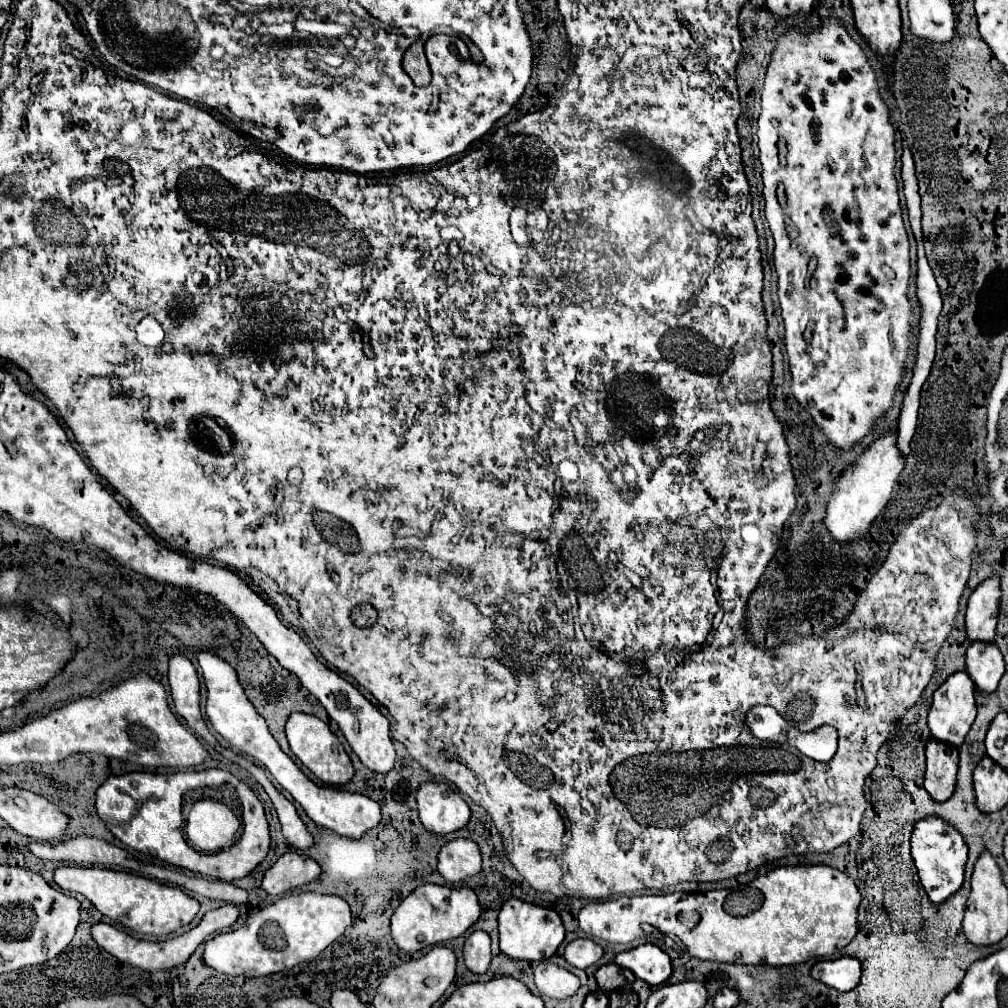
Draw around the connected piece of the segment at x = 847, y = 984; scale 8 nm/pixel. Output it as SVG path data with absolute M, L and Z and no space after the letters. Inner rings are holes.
M837 958L837 960L823 960L817 962L811 970L815 980L839 990L849 992L859 984L861 978L861 962L857 958Z

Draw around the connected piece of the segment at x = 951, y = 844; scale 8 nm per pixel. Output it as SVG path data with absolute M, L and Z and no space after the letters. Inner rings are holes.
M923 818L915 824L911 836L911 856L917 866L919 880L929 896L929 902L943 904L947 902L963 884L963 870L967 862L967 844L963 836L941 818Z

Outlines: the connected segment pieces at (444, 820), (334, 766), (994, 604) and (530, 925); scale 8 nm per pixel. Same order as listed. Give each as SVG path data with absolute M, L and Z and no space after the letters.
M425 782L417 790L421 824L433 834L449 834L469 822L467 802L445 782Z
M291 714L285 724L285 734L291 746L291 752L303 762L305 768L309 768L321 782L331 786L343 786L353 778L353 764L339 742L339 738L329 730L325 722L321 722L315 716L309 714Z
M991 576L983 584L975 588L975 592L969 598L967 614L965 614L965 626L969 640L979 642L993 642L995 640L995 626L999 616L999 578Z
M511 898L499 912L499 948L513 960L547 960L563 942L563 924L555 910Z

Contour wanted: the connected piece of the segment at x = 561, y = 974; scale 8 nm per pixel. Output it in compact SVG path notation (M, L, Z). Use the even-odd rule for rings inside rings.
M541 962L535 968L535 986L543 996L565 1000L577 992L579 978L551 962Z

